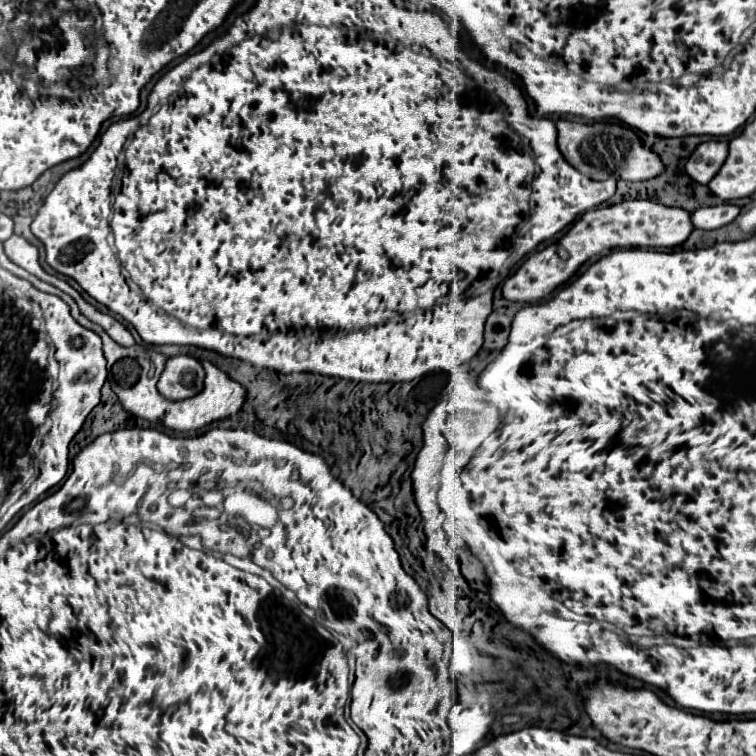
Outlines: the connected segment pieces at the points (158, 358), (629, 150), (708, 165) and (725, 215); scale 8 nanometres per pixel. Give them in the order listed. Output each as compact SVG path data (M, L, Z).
M99 334L99 336L103 340L103 352L107 358L111 390L117 394L121 406L129 414L135 414L135 416L145 418L149 422L159 422L163 426L167 424L167 428L177 430L177 432L191 432L191 430L199 430L199 428L203 428L215 420L229 418L247 406L247 390L239 382L229 378L229 374L225 374L215 364L211 364L209 360L203 360L205 372L207 372L205 390L191 400L169 402L157 390L157 378L161 376L165 362L167 362L165 354L143 348L139 344L131 346L131 348L123 348L117 342L113 342L107 334Z
M559 120L555 126L557 126L557 132L559 132L557 144L559 144L559 150L565 156L565 160L571 166L575 166L577 170L581 170L583 174L587 174L587 176L591 174L589 178L593 178L593 180L607 180L607 178L613 176L615 180L639 182L639 180L655 178L655 176L659 176L665 170L665 164L659 158L659 154L655 154L651 148L647 148L633 128L627 128L627 126L619 124L619 122L603 122L603 120L599 120L599 122L573 122L573 120Z
M709 140L695 148L695 152L691 154L685 168L687 168L687 174L695 182L707 184L719 172L725 158L727 158L727 142L725 140Z
M723 202L717 206L707 206L707 208L699 208L693 212L693 226L701 228L701 230L717 230L729 222L733 222L739 216L739 206Z

